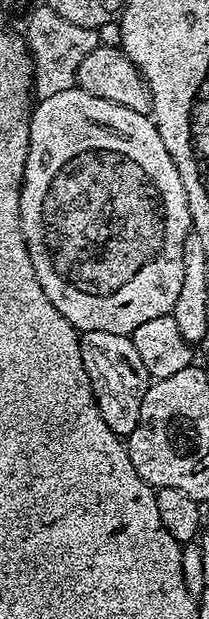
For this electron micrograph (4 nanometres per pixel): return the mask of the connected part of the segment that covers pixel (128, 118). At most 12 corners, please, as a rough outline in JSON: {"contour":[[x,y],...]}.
{"contour":[[151,115],[30,120],[20,225],[54,310],[131,336],[192,215]]}

